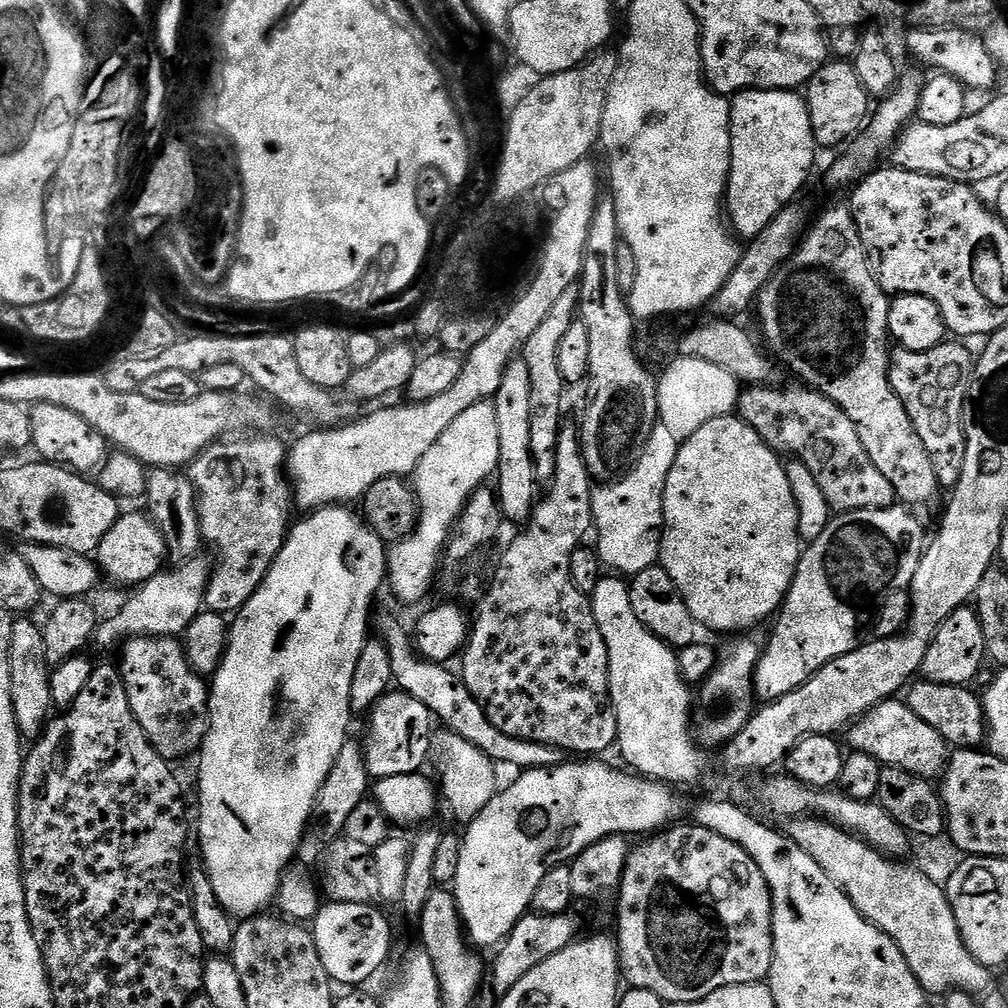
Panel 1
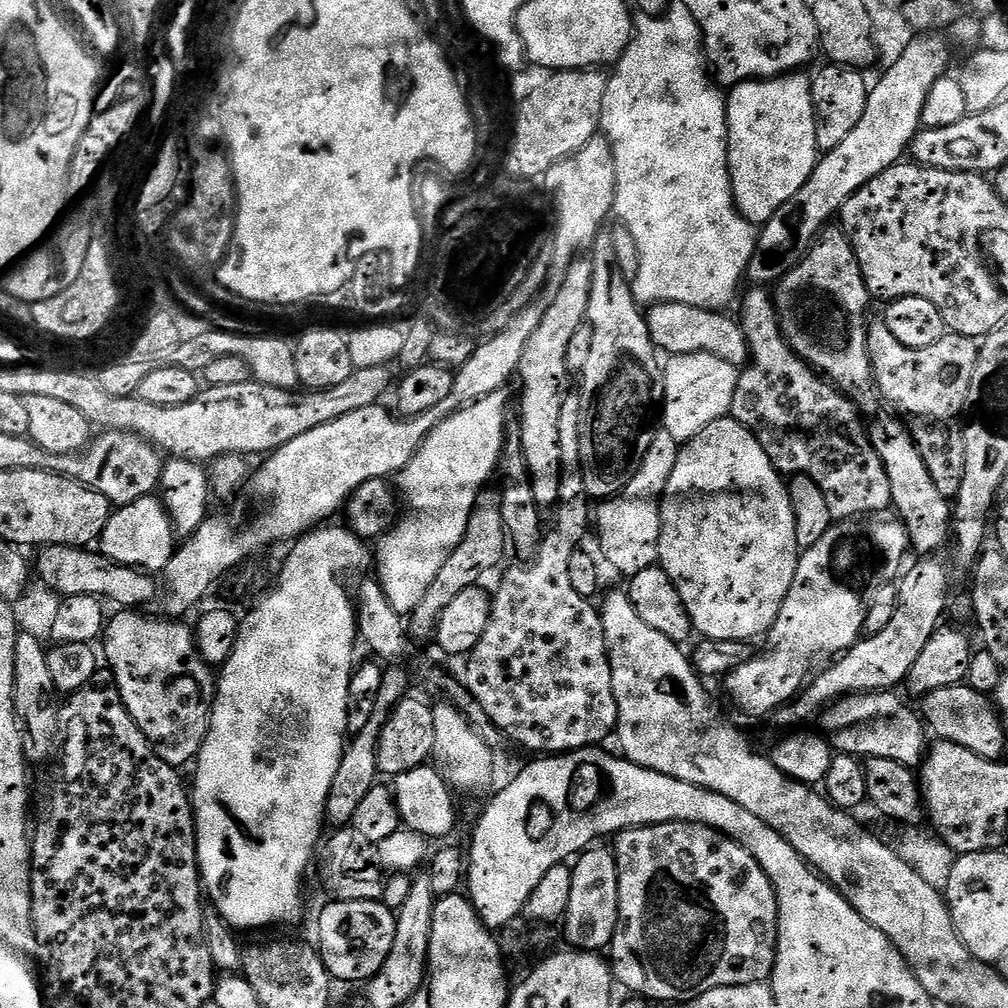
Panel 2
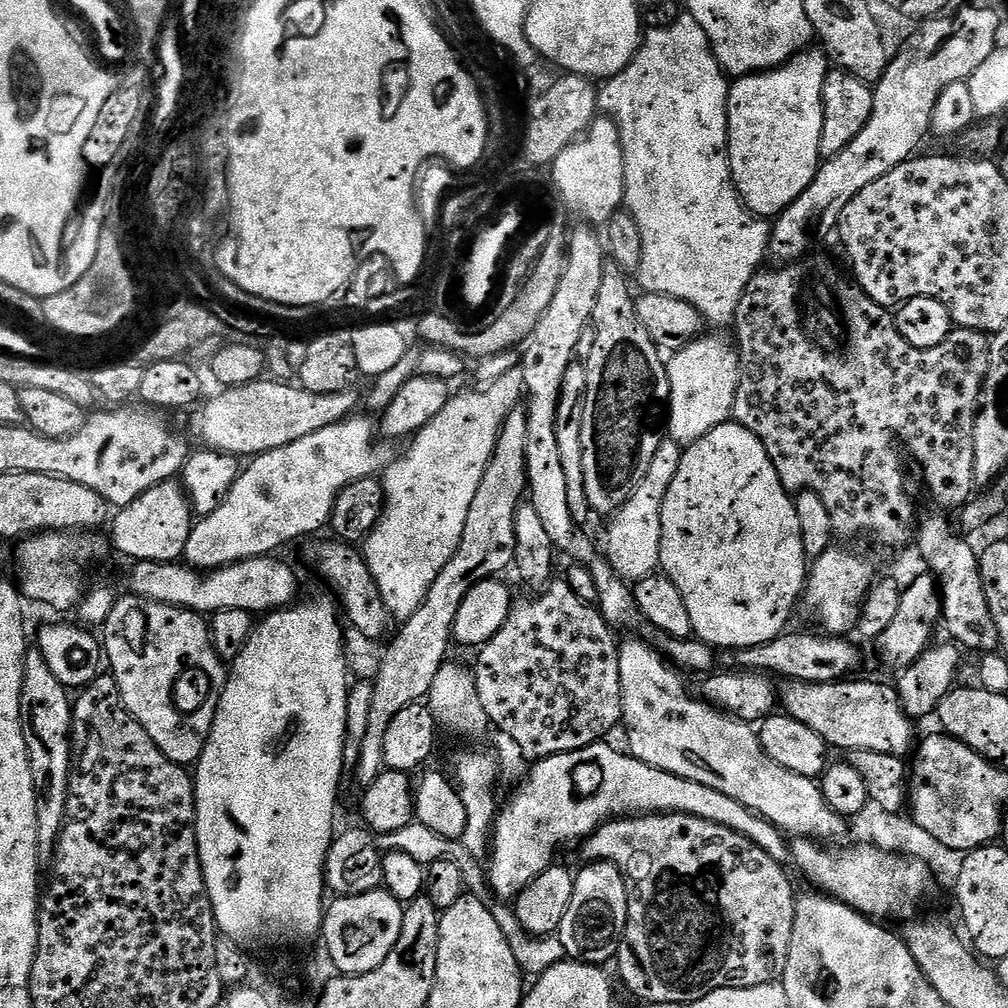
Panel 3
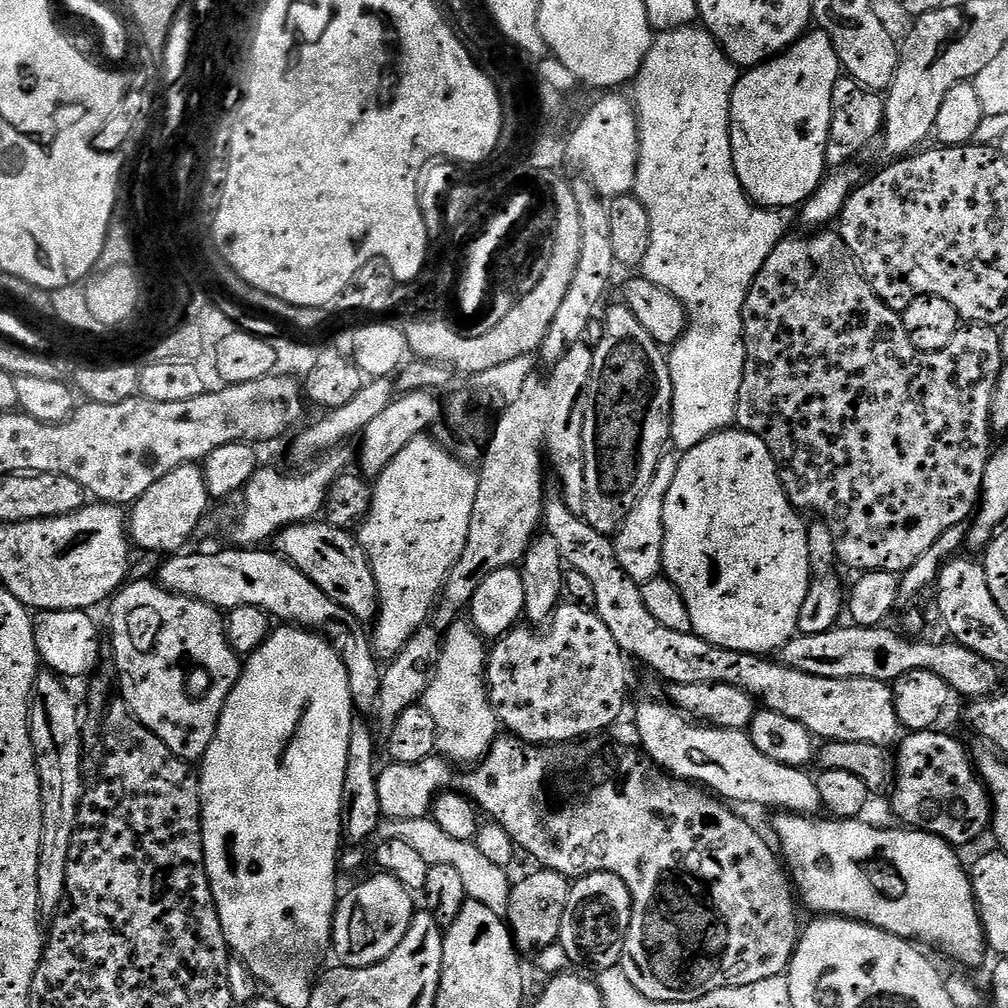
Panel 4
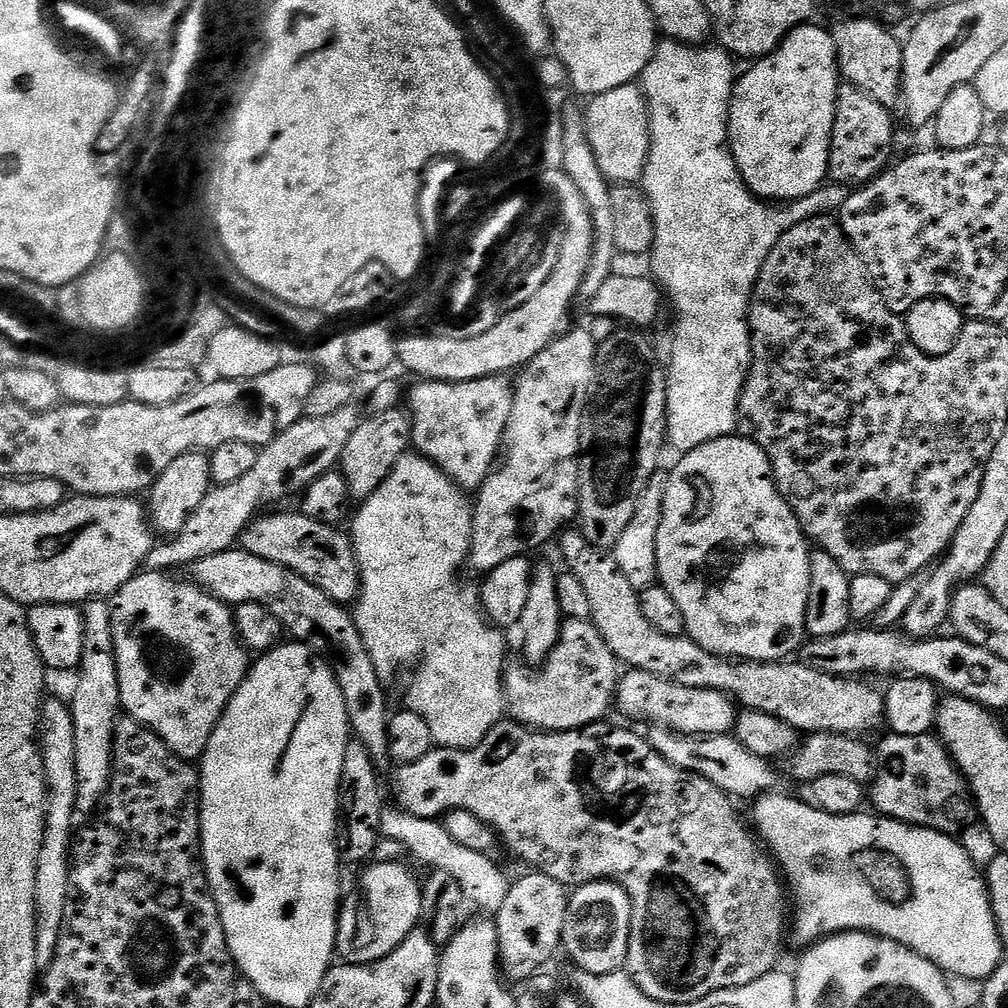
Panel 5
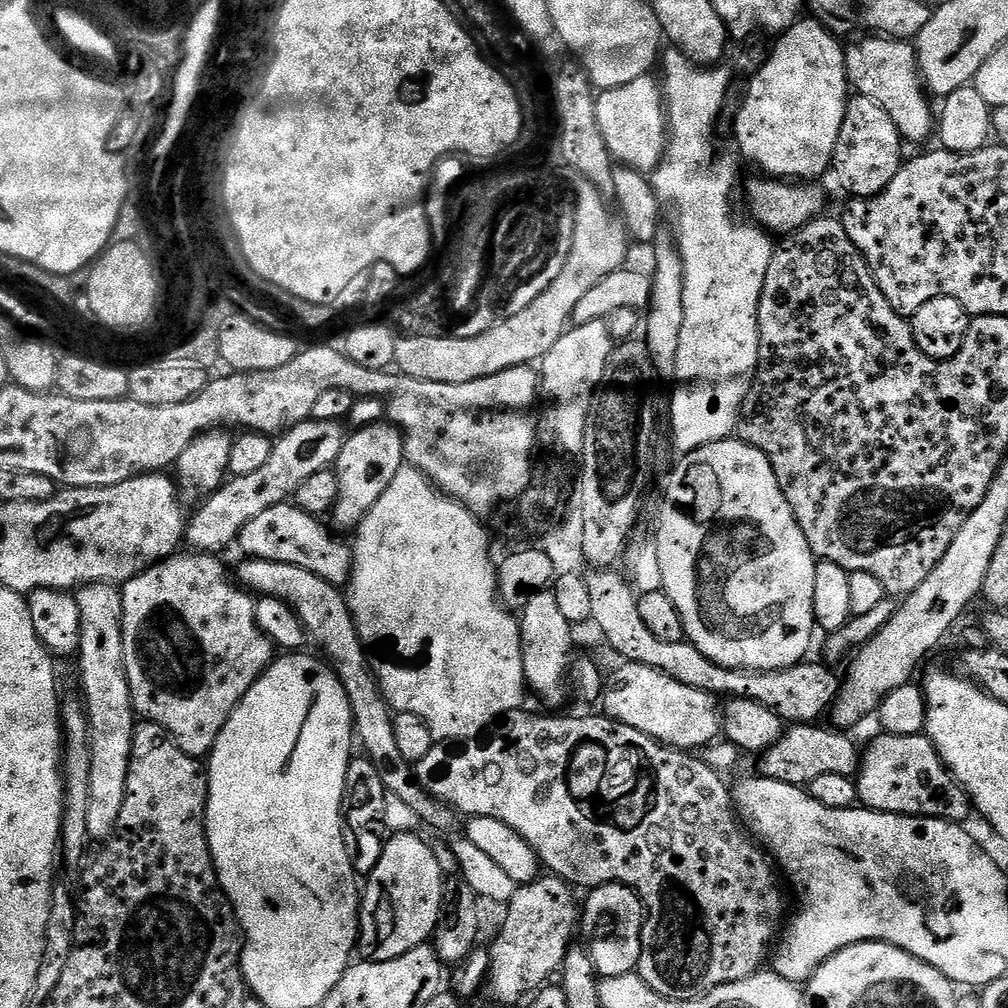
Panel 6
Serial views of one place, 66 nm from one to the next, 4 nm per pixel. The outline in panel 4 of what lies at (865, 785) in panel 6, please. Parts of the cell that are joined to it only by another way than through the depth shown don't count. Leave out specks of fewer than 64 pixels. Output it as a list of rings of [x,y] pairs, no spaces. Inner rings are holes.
[[[940,731],[908,732],[899,741],[895,749],[897,752],[894,752],[894,783],[890,788],[892,812],[901,820],[899,823],[909,829],[929,832],[931,836],[942,838],[953,846],[972,844],[983,832],[989,831],[992,822],[992,802],[987,788],[984,787],[984,781],[980,779],[974,767],[974,760],[968,757],[967,750],[954,737]]]

